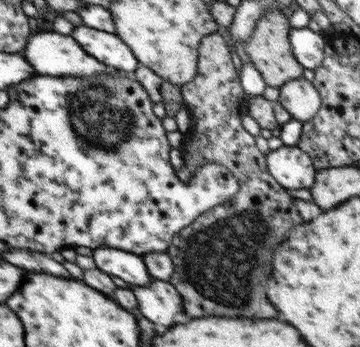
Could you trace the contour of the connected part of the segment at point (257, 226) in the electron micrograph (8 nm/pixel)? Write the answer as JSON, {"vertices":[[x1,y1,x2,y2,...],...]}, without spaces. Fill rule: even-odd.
{"vertices":[[213,33,201,39,199,57,197,59,197,74,189,83,179,85,184,108,188,109,194,117,193,128,185,134,183,145,183,164,178,168,176,176,181,182,187,183,192,180,204,164,218,164,224,166,238,182,238,191,224,203,216,205,196,216,188,227,181,228,174,235,166,249,166,254,172,262,172,274,169,283,176,288,176,292,182,298,182,310,190,318,200,316,226,316,226,318,272,318,276,310,268,304,264,298,264,280,270,274,270,256,276,248,276,242,282,242,288,236,288,230,294,224,312,220,320,214,313,201,294,198,286,188,282,188,274,180,272,173,268,171,266,155,258,151,258,140,254,140,242,126,242,118,247,117,244,108,246,99,242,91,237,72,230,61,230,48,224,38,218,33]]}

